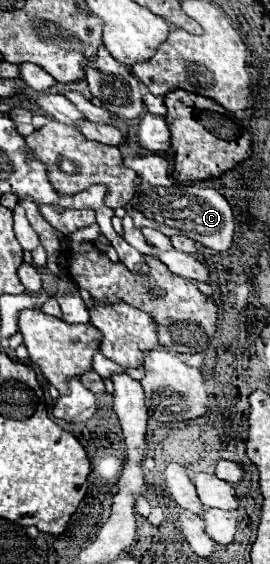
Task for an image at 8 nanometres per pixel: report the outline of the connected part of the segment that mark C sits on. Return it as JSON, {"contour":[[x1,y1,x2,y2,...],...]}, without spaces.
{"contour":[[144,155,136,159,124,159,124,165,134,169,142,177,140,191,126,205,126,213,134,219,138,229,158,229,166,237,186,235,214,251,228,251,234,243,234,213,230,203,216,189,202,185,180,185,172,177,172,165,166,157]]}

